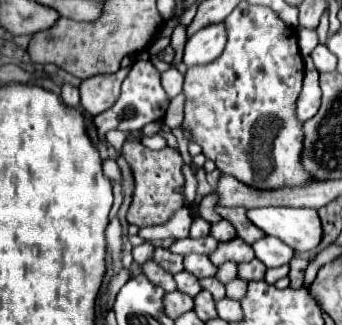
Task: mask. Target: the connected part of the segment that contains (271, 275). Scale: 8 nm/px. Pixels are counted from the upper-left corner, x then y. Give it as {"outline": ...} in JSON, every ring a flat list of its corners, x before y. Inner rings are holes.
{"outline":[[285,264,285,266,277,267,277,268,269,268,267,272,265,272,265,282,267,284,275,284,279,278,283,278,288,276,289,274,289,265]]}

